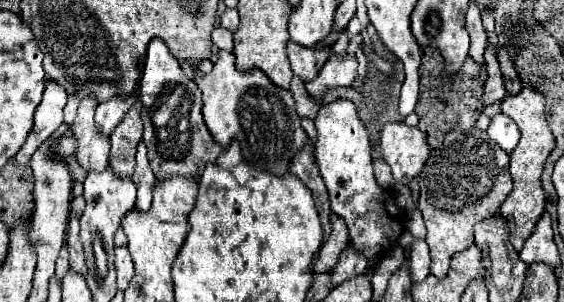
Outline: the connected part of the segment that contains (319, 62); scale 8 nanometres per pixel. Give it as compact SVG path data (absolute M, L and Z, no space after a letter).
M293 41L287 45L287 55L289 55L289 61L291 61L291 69L305 83L317 77L319 69L329 59L329 53L331 53L331 47L329 45L321 47L319 53L315 49L307 49L307 47L295 45Z

